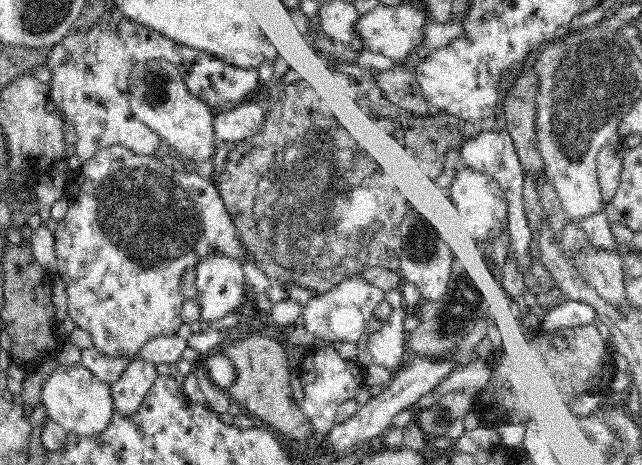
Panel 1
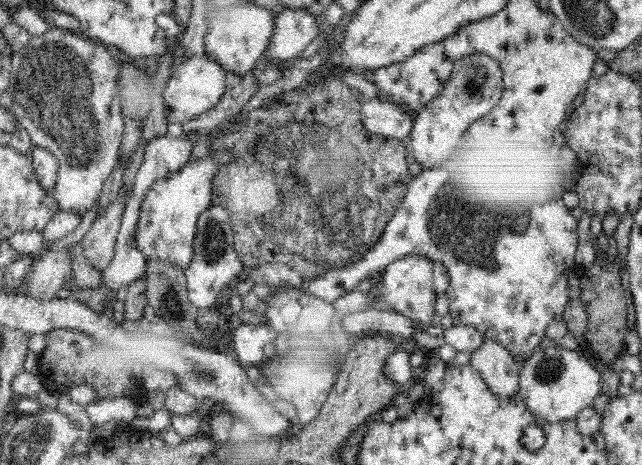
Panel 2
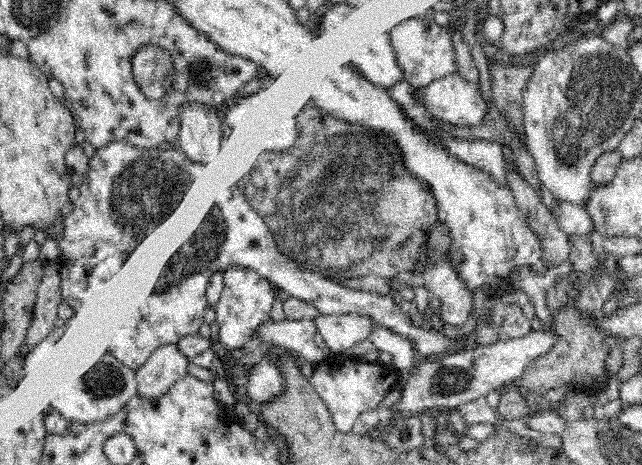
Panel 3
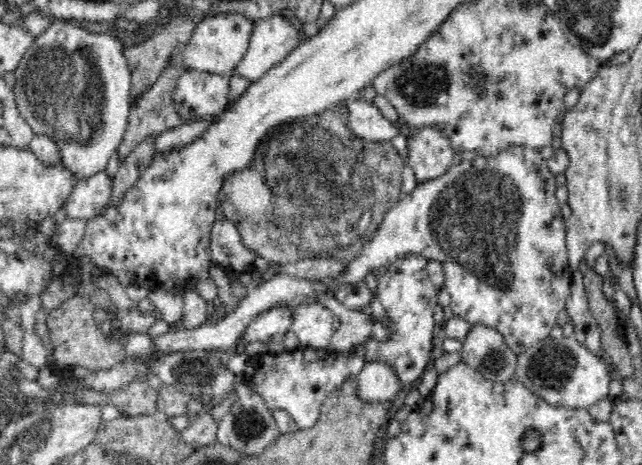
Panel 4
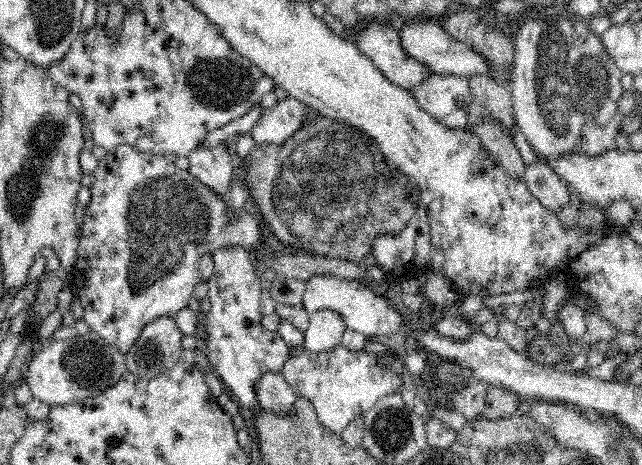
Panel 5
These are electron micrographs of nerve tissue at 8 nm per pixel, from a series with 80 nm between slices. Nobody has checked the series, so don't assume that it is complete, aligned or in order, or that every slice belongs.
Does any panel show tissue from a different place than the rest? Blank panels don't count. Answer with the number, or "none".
none

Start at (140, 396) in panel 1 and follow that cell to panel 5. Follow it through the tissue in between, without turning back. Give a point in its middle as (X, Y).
(159, 345)

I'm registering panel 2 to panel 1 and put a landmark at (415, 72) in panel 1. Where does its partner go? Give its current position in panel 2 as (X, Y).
(230, 75)

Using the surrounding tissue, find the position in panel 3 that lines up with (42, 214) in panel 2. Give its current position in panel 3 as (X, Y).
(607, 222)

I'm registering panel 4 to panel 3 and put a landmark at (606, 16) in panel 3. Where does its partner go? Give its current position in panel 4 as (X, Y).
(45, 6)

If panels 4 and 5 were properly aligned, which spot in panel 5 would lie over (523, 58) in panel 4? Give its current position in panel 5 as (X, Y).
(118, 58)

